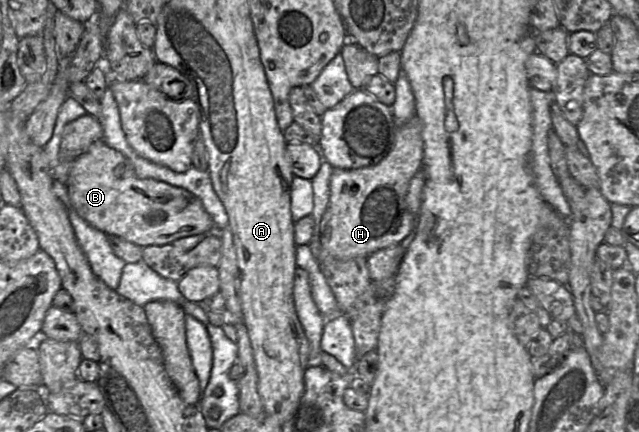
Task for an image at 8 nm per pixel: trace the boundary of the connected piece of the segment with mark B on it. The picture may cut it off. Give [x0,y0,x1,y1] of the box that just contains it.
[66,140,215,247]

